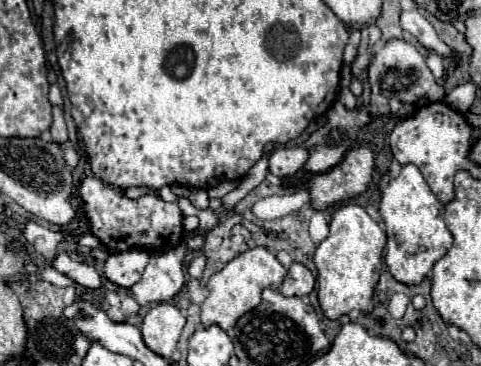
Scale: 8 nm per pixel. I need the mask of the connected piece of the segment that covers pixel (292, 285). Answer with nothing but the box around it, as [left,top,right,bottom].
[281,263,315,297]

